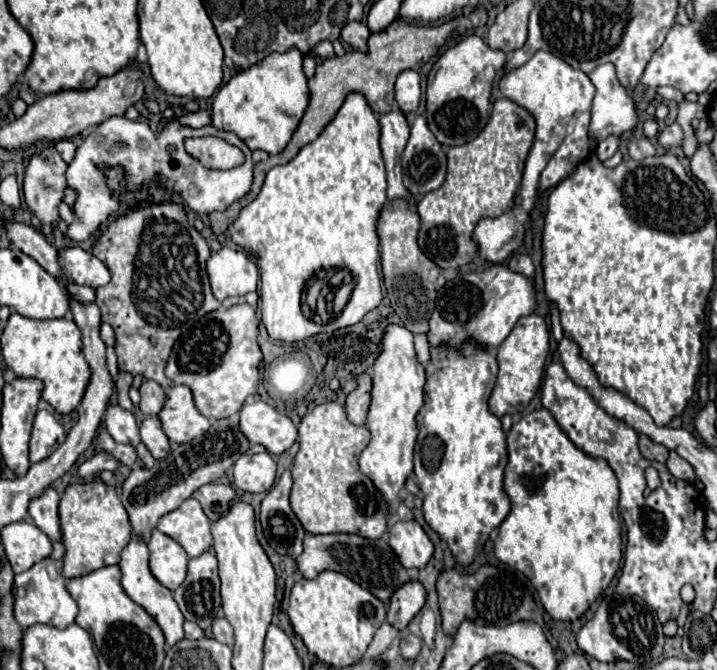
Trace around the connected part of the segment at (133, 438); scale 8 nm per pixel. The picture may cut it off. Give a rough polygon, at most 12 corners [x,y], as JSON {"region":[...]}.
{"region":[[120,405],[106,409],[104,423],[116,443],[140,445],[138,425]]}

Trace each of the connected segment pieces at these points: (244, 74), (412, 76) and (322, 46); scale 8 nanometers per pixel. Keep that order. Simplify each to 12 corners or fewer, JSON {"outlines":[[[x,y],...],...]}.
{"outlines":[[[270,53],[214,95],[214,127],[278,155],[308,85],[302,53]],[[402,71],[396,81],[396,103],[404,113],[420,105],[420,77]],[[331,42],[318,43],[309,53],[327,59],[335,56]]]}

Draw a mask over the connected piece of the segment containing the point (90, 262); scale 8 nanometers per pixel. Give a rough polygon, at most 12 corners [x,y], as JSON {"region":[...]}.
{"region":[[70,247],[62,253],[76,285],[100,287],[110,281],[106,265],[92,253]]}

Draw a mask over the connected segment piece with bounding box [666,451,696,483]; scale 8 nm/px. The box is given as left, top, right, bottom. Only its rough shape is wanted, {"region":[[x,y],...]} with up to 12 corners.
{"region":[[670,451],[666,467],[674,477],[694,483],[694,467],[676,451]]}

